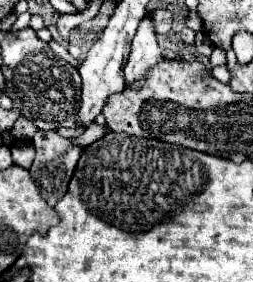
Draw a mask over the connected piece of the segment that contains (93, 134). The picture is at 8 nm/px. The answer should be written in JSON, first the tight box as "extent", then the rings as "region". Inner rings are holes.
{"extent":[74,123,108,148],"region":[[[92,123],[88,126],[87,130],[84,130],[84,134],[82,134],[82,136],[74,138],[74,144],[78,144],[78,146],[86,148],[86,146],[90,146],[92,142],[100,140],[104,134],[108,134],[108,128],[106,128],[106,126],[100,126],[100,124]]]}

